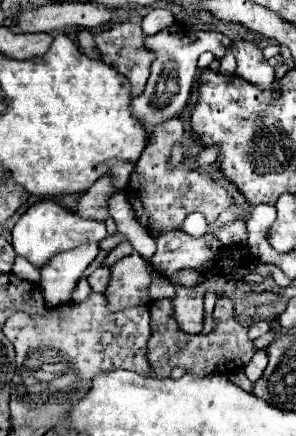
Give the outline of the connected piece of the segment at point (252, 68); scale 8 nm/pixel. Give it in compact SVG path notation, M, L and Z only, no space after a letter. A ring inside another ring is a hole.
M232 38L232 50L238 60L236 74L242 76L244 80L270 88L274 82L274 68L266 64L266 58L262 54L262 48L252 42L252 40L242 40L242 38Z

